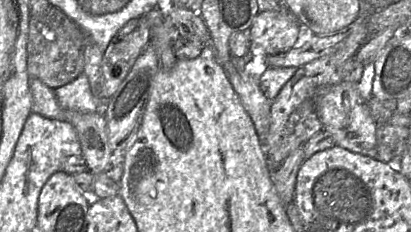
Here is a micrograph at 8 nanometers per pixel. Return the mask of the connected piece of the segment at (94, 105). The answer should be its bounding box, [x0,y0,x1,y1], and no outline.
[55,74,98,113]

